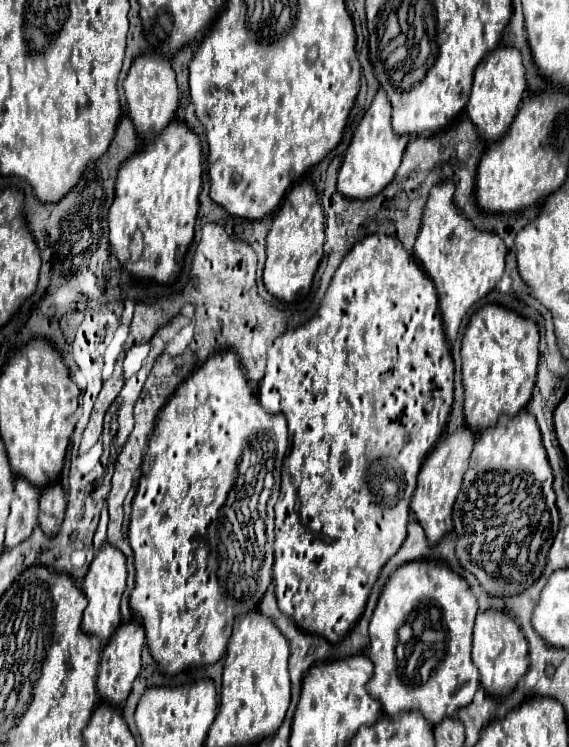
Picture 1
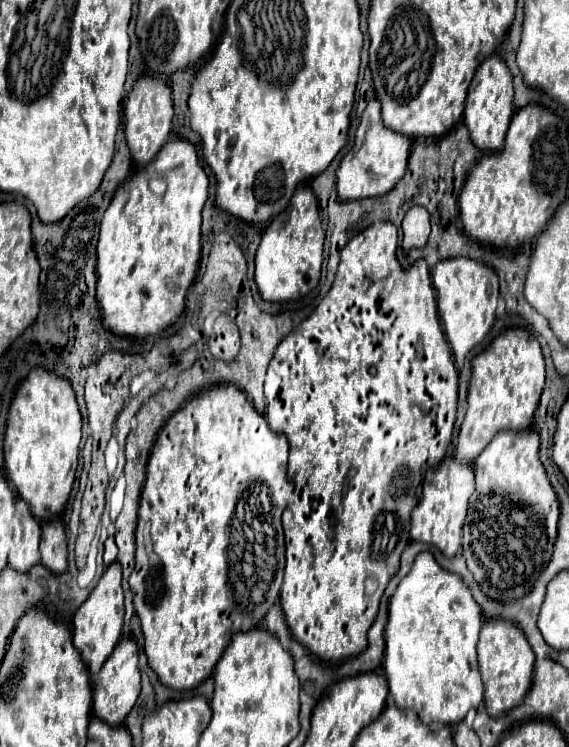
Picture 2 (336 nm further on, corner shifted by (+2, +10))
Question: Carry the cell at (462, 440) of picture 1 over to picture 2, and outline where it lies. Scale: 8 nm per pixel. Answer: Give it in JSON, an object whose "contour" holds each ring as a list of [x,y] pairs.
{"contour":[[[452,456],[444,458],[440,468],[428,470],[422,484],[422,500],[412,510],[410,536],[416,542],[436,546],[446,558],[454,558],[462,546],[462,526],[466,520],[468,498],[474,492],[474,470],[468,464],[460,464]]]}

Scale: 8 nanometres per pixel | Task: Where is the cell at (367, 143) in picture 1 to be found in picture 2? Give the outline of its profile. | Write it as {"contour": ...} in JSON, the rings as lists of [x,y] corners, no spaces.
{"contour":[[[378,100],[368,102],[366,110],[362,112],[360,126],[356,130],[354,148],[342,158],[342,162],[340,162],[338,170],[336,170],[338,200],[342,200],[342,202],[346,202],[346,200],[362,200],[362,198],[384,196],[386,192],[390,192],[406,172],[410,144],[412,144],[410,138],[406,138],[406,136],[402,136],[402,134],[394,132],[394,130],[388,130],[382,124]]]}

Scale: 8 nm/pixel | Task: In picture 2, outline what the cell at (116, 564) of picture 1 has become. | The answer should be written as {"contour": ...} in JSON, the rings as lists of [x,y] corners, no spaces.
{"contour":[[[118,562],[110,564],[100,578],[98,586],[92,590],[88,600],[74,614],[72,642],[82,656],[82,662],[88,666],[90,676],[96,676],[102,664],[108,660],[110,652],[116,648],[124,622],[124,592],[122,592],[122,568]]]}

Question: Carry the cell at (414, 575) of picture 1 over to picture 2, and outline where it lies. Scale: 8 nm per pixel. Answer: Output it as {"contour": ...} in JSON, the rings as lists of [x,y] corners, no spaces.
{"contour":[[[420,552],[414,560],[408,576],[398,584],[392,600],[386,624],[386,652],[384,652],[384,676],[390,684],[390,692],[396,698],[398,708],[414,708],[426,724],[458,724],[470,710],[482,704],[482,680],[476,664],[476,644],[482,626],[482,610],[472,598],[468,586],[460,576],[444,570],[430,552]]]}

